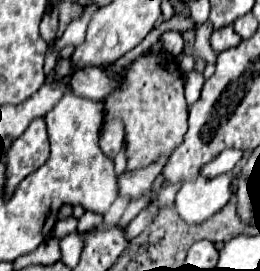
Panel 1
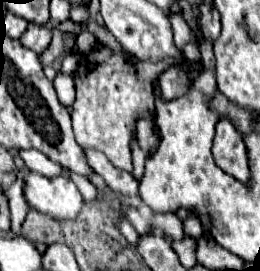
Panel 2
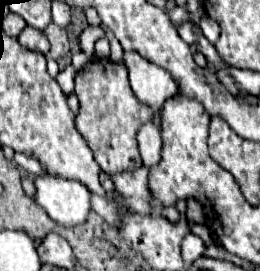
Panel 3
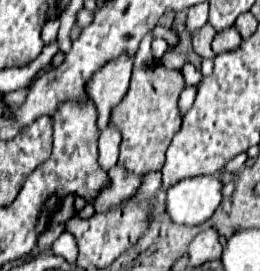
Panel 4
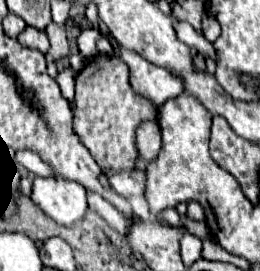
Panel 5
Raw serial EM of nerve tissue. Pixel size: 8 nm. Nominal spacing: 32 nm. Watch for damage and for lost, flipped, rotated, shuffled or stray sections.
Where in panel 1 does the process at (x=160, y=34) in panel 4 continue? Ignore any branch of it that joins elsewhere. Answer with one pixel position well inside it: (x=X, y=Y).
(x=173, y=42)

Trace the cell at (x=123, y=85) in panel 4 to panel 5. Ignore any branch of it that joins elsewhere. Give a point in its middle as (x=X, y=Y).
(x=158, y=85)

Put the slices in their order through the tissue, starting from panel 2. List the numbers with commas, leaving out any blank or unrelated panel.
2, 1, 5, 3, 4

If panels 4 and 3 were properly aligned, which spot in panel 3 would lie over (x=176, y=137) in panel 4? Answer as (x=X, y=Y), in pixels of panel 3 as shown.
(x=83, y=137)

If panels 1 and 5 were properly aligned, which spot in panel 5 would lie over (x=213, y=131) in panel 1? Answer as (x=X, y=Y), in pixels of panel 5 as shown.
(x=46, y=131)

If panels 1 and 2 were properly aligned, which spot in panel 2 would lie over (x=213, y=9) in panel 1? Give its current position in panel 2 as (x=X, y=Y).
(x=46, y=9)

